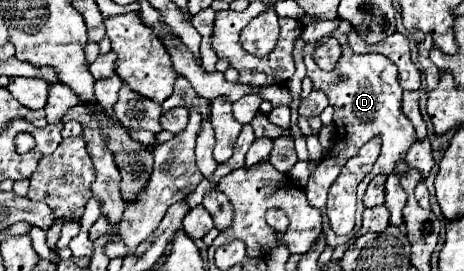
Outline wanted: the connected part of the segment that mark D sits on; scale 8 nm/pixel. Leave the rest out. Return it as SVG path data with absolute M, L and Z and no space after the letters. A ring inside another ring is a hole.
M340 20L340 26L336 30L330 32L330 36L334 36L340 44L342 44L342 58L336 66L336 70L332 72L325 72L319 68L312 58L316 44L305 43L303 49L303 59L306 66L306 76L312 80L314 90L322 90L328 96L330 106L334 106L334 126L336 126L336 140L334 146L328 150L328 158L336 158L336 160L320 160L316 170L312 172L306 190L308 202L318 208L322 212L322 232L326 234L326 242L330 248L336 248L340 244L350 242L356 232L360 230L358 222L354 226L354 230L346 236L338 236L330 224L328 224L328 216L326 216L326 196L328 196L328 188L334 184L334 180L338 178L342 166L346 164L346 160L350 160L372 136L380 136L382 138L382 152L372 168L372 172L368 174L368 178L362 180L360 184L360 194L358 198L364 196L366 186L370 184L370 180L378 174L388 176L396 162L402 160L406 156L406 152L412 148L412 144L416 142L416 132L410 124L410 120L402 114L402 88L398 84L398 70L396 64L376 52L370 54L354 54L352 48L348 46L348 34L352 30L352 24L348 20Z

